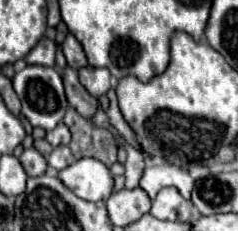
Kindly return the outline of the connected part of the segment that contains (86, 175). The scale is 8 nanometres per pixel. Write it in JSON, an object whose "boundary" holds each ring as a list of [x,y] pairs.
{"boundary":[[[81,158],[59,172],[59,178],[71,192],[89,202],[107,200],[113,192],[113,176],[99,160]]]}

